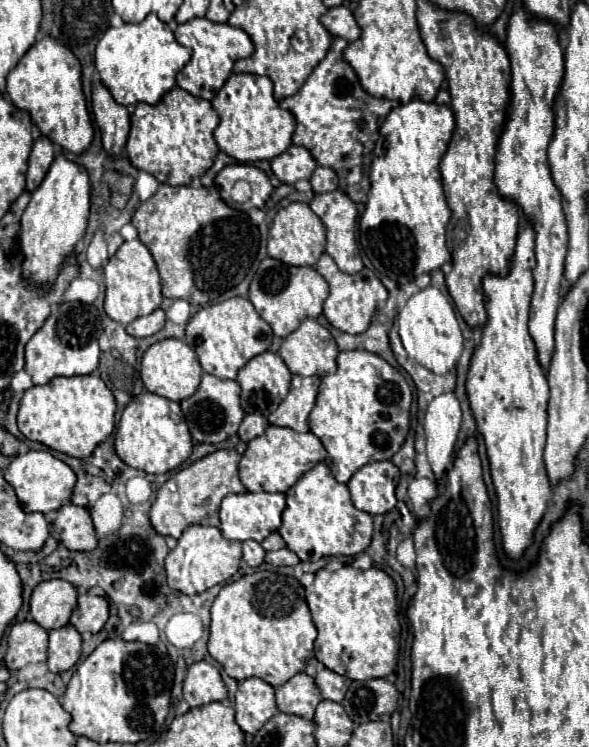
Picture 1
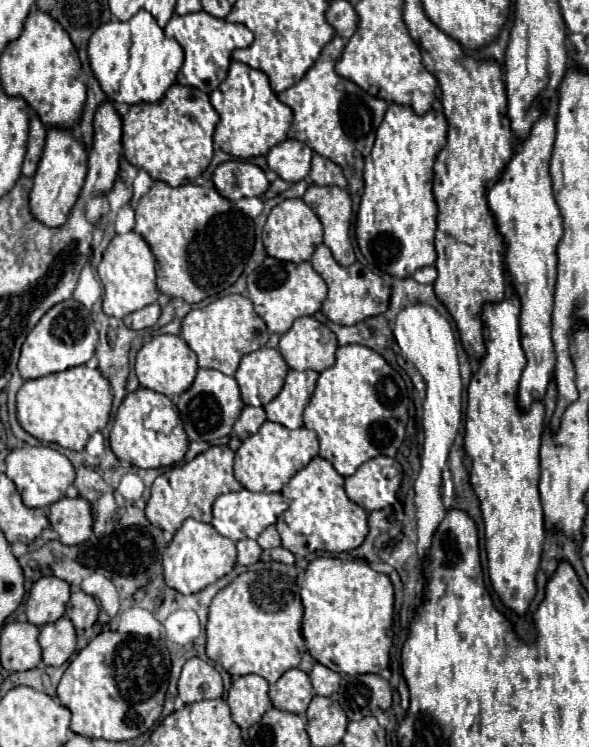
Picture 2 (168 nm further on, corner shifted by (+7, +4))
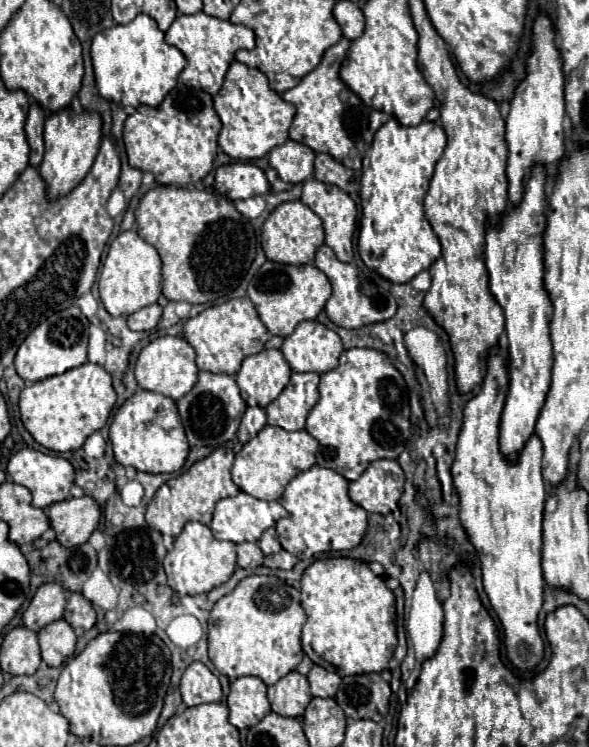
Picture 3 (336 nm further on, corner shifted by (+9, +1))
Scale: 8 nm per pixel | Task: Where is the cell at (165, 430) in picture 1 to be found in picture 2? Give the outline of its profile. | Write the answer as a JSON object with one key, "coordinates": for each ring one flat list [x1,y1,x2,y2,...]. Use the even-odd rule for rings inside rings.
{"coordinates":[[139,387,137,391,127,393,123,403,119,405,111,427,109,445,119,461,141,469,151,469,179,463,187,453,189,439,183,431,183,423,179,419,175,403,157,391]]}

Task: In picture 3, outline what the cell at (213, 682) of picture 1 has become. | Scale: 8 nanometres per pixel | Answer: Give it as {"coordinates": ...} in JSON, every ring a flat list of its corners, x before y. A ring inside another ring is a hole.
{"coordinates":[[193,662,185,670,179,690,181,690,183,702,187,706,197,706,197,704,221,700,219,678,203,662]]}

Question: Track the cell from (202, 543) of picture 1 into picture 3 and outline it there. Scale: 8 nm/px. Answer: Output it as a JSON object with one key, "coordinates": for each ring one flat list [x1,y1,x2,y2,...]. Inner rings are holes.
{"coordinates":[[189,522,185,524,183,532,175,538,173,550,167,552,163,568,167,572,169,586,179,592,179,594,203,594,209,592,223,582,227,582,233,572,235,572,235,562,237,562,237,544,235,542,225,542,217,540,209,526,201,522]]}

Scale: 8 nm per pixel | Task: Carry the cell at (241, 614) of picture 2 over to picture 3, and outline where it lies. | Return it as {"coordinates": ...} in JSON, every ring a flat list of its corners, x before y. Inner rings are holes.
{"coordinates":[[247,576,211,610,209,660,229,680,251,674,267,686,275,684,285,674,297,670,303,658,301,628,305,620,297,588,275,576]]}

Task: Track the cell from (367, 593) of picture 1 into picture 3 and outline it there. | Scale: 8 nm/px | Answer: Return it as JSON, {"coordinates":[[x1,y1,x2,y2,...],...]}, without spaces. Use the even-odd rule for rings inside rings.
{"coordinates":[[325,558,315,560,300,580,301,606,307,614,307,622,302,628,302,649,315,664,325,670,337,670,339,676,355,676,369,672,383,672,397,646,395,630,395,596,385,586,385,580,375,576,365,562,353,558]]}

